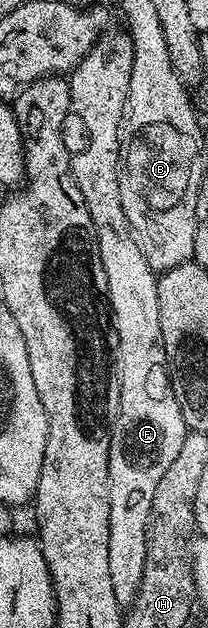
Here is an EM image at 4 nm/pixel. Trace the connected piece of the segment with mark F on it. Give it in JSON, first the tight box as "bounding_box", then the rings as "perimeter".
{"bounding_box":[67,30,190,606],"perimeter":[[[109,30],[96,41],[82,58],[79,66],[67,77],[72,103],[71,115],[80,119],[88,135],[88,145],[72,156],[72,173],[78,190],[86,202],[90,222],[98,242],[98,254],[102,258],[102,270],[106,270],[108,307],[116,346],[116,373],[118,374],[118,410],[112,421],[110,434],[110,458],[108,459],[108,489],[110,490],[110,578],[114,585],[114,598],[122,606],[134,602],[138,586],[142,582],[142,569],[146,566],[146,526],[150,518],[150,505],[154,502],[154,490],[162,474],[174,462],[178,449],[187,438],[190,429],[182,418],[182,410],[174,398],[172,379],[168,376],[168,363],[162,342],[162,330],[158,318],[157,273],[148,265],[148,259],[138,250],[126,214],[122,214],[122,194],[118,194],[118,166],[120,165],[120,123],[126,106],[126,90],[130,90],[130,70],[134,66],[132,38],[127,31]]]}

